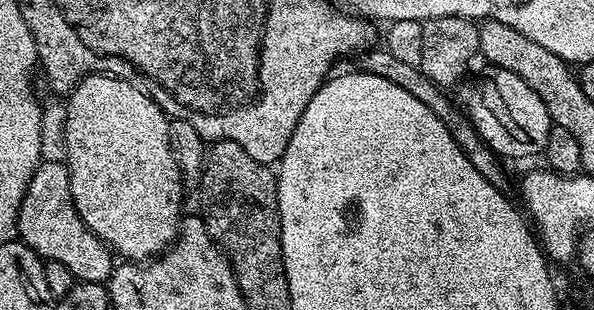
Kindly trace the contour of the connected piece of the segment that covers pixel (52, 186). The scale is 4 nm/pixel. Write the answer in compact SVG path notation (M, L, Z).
M45 159L34 170L34 178L30 178L26 194L22 198L20 213L16 219L16 231L20 243L30 246L40 255L40 259L62 262L70 274L76 276L77 281L85 284L104 284L111 276L114 267L114 256L108 245L103 244L95 234L82 222L78 210L70 194L67 163Z

